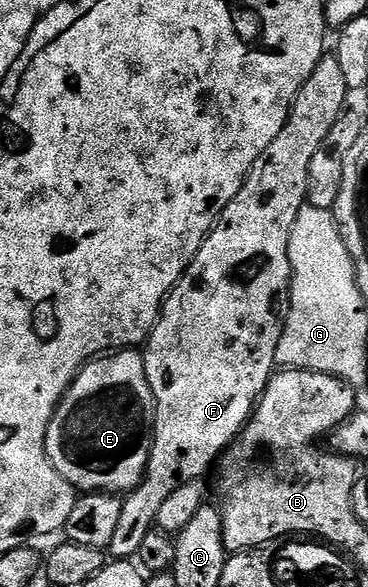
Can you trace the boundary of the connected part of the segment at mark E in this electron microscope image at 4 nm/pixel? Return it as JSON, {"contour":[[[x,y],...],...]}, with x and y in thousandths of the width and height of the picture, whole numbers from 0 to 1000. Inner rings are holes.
{"contour":[[[337,593],[236,618],[193,649],[139,726],[128,731],[128,773],[139,787],[215,838],[353,838],[389,823],[416,751],[421,676],[394,641],[389,605],[375,595]]]}

